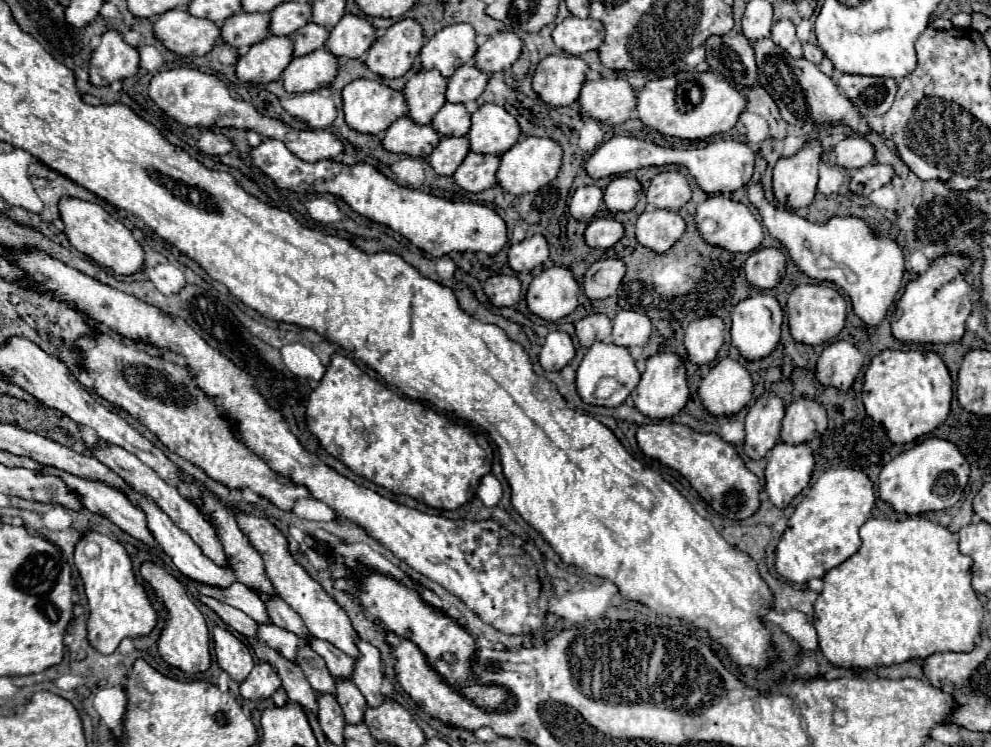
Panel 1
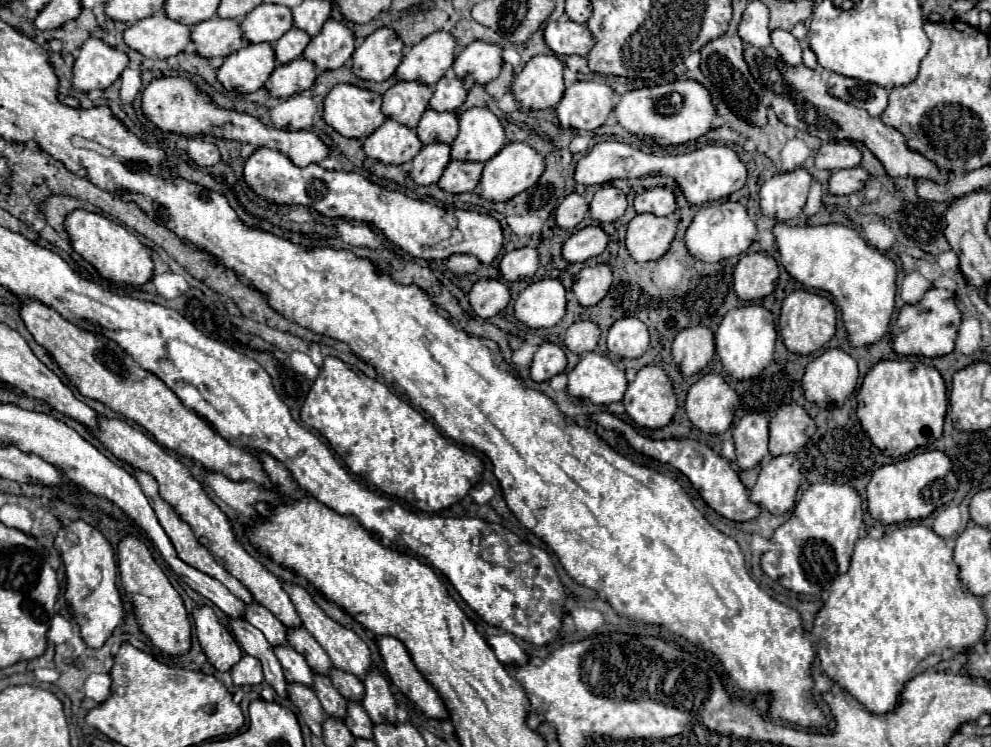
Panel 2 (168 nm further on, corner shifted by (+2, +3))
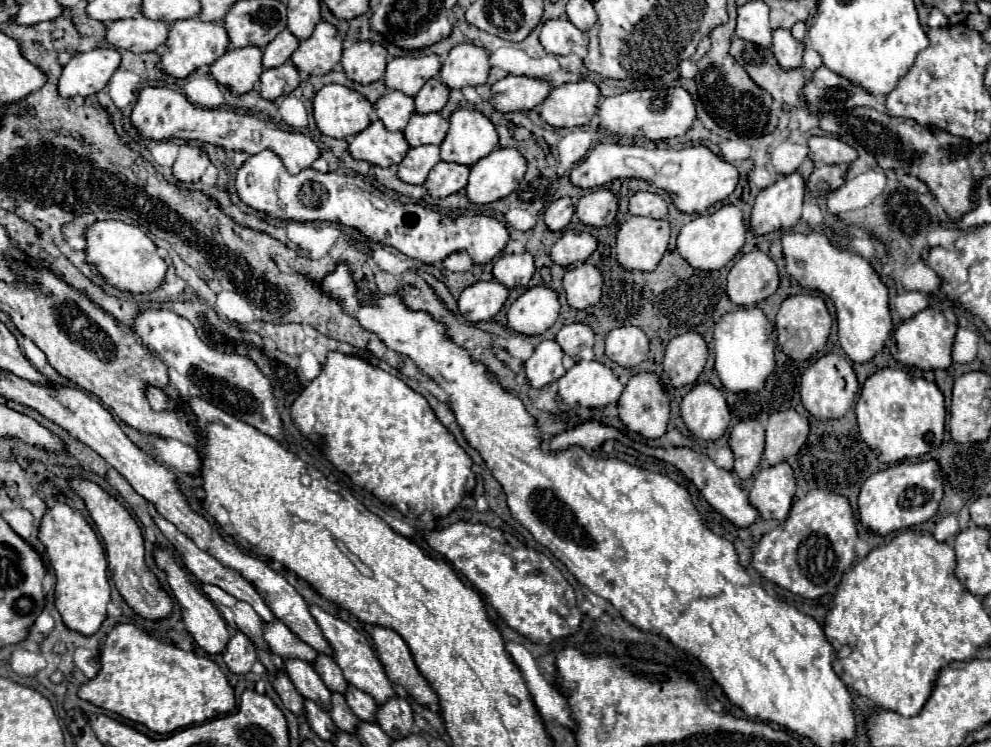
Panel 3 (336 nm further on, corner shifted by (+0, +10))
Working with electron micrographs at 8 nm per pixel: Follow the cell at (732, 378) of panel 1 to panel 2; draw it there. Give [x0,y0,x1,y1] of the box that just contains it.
[686,374,740,434]

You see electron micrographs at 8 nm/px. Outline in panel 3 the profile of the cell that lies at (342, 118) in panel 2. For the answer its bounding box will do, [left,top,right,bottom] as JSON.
[314,85,372,139]

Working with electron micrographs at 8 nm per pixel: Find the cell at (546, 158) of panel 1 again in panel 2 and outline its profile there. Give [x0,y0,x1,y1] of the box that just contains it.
[480,142,544,202]

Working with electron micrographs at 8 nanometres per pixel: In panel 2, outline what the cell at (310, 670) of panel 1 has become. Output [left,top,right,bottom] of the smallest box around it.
[314,674,348,720]

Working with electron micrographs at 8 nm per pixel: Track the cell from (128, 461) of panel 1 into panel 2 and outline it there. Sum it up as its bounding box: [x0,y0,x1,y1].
[134,472,254,604]

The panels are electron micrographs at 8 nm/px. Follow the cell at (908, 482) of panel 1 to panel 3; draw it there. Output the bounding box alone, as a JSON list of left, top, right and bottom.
[858,459,944,535]

